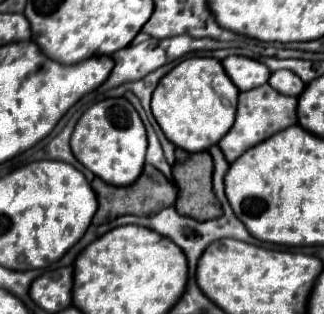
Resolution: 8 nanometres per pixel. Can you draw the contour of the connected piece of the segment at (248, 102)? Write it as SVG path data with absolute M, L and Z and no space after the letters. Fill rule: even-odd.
M267 83L261 87L255 87L247 93L239 95L239 107L237 107L237 119L235 125L229 129L229 133L219 141L219 147L229 163L239 159L249 147L269 139L269 135L275 135L277 131L291 127L297 123L297 99L295 97L285 97L277 93L273 87Z

